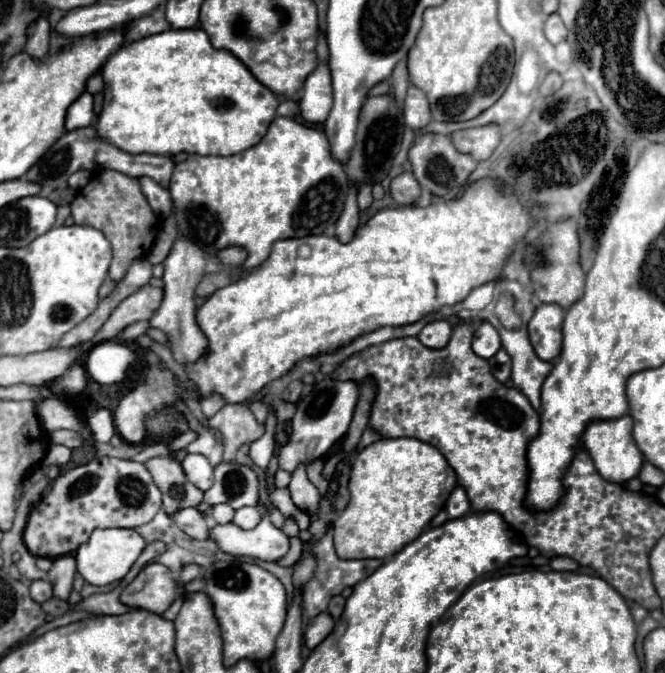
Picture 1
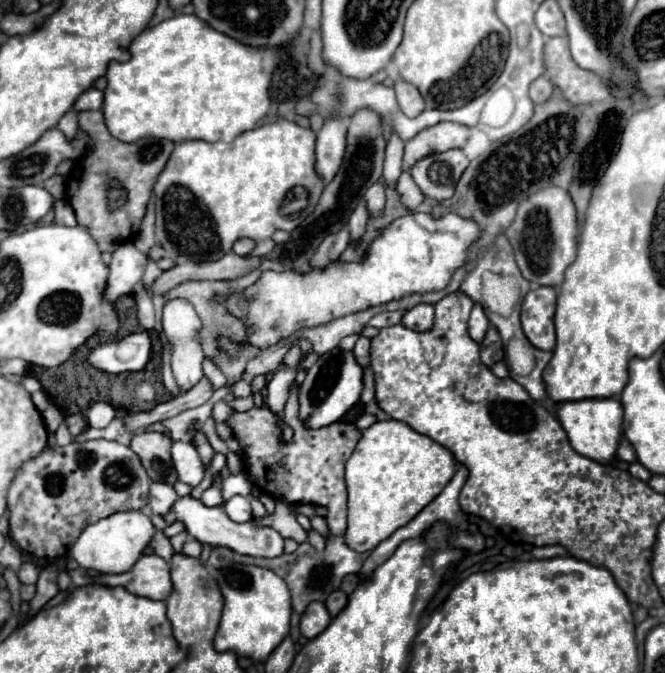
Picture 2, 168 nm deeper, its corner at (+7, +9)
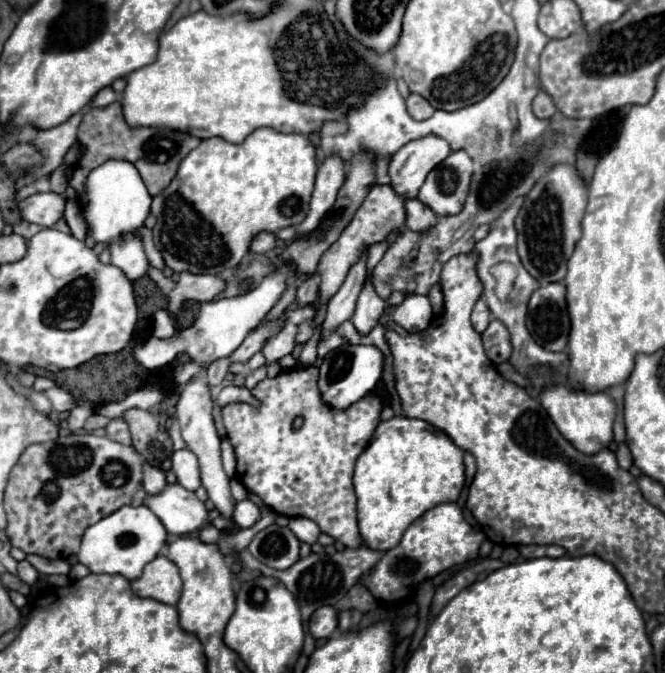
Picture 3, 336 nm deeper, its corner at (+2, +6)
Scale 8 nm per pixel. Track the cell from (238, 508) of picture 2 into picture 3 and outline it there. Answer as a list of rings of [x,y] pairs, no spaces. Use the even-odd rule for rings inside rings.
[[[249,499],[239,501],[239,503],[235,505],[235,511],[233,511],[233,521],[235,521],[241,529],[247,529],[247,527],[255,525],[259,517],[261,517],[259,507],[257,507],[255,503],[251,503]]]

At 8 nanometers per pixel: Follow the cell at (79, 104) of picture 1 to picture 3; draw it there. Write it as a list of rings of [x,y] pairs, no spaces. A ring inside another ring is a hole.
[[[105,87],[105,89],[101,89],[101,91],[93,97],[91,107],[95,107],[95,109],[99,109],[99,107],[107,107],[107,105],[111,105],[115,99],[117,99],[115,91],[113,91],[111,87]]]

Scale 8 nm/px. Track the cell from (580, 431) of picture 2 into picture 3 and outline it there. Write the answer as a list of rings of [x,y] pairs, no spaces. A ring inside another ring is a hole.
[[[557,385],[551,389],[545,389],[541,393],[541,405],[561,431],[565,439],[573,443],[581,453],[595,455],[601,449],[609,447],[613,441],[613,421],[617,415],[617,405],[613,397],[605,391],[601,393],[587,393],[587,391],[573,391],[567,385]]]

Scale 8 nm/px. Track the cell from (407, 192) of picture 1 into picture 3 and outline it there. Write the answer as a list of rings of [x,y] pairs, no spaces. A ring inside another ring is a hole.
[[[417,197],[415,199],[405,199],[405,225],[413,231],[425,231],[429,227],[433,227],[433,223],[437,221],[437,215],[425,205],[421,203]]]

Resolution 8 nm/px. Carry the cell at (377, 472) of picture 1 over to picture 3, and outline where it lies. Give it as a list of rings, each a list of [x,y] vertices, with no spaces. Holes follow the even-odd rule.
[[[409,417],[381,421],[369,447],[359,455],[353,473],[357,521],[365,547],[389,551],[405,529],[439,503],[457,501],[465,485],[463,451],[437,427]]]

